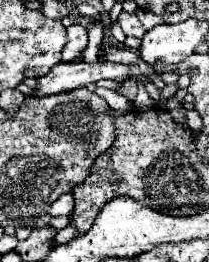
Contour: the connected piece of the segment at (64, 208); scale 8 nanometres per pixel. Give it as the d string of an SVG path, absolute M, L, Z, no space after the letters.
M67 192L61 198L57 198L57 202L51 204L47 214L49 216L71 216L71 212L73 212L73 194Z

